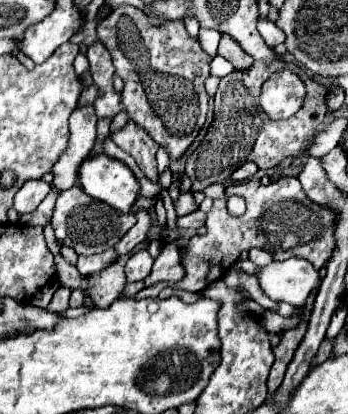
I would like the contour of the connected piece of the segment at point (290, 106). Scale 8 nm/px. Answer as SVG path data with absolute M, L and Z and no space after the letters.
M279 71L277 75L273 75L265 85L260 95L260 105L267 111L269 117L273 119L287 119L291 115L295 115L301 109L301 97L305 97L305 85L303 81L293 75L291 71Z

